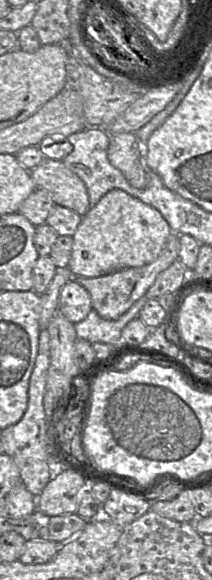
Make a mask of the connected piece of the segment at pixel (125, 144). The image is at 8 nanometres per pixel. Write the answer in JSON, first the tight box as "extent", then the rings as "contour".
{"extent":[107,132,146,189],"contour":[[[121,132],[110,134],[107,157],[110,164],[122,172],[131,186],[137,189],[143,189],[146,186],[145,146],[140,143],[136,133]]]}

